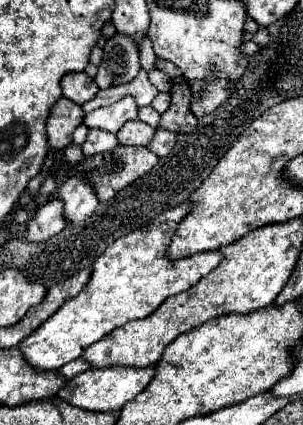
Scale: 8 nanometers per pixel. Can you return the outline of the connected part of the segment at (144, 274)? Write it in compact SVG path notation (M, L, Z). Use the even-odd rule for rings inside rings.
M181 203L159 215L153 223L139 227L109 245L107 251L93 263L93 275L83 293L67 299L53 317L49 317L19 345L25 359L37 371L55 371L65 363L79 359L91 343L103 339L113 329L127 321L149 317L165 299L187 291L213 271L223 259L221 251L205 251L185 259L171 259L167 255L169 241L189 211L191 203Z

